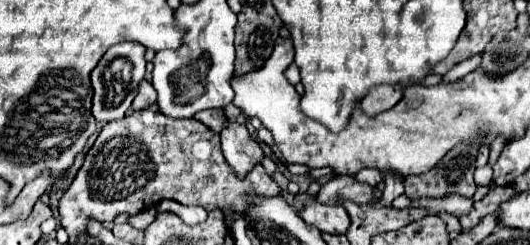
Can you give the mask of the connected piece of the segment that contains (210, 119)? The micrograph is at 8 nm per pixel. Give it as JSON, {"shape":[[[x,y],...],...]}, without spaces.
{"shape":[[[205,109],[205,111],[199,111],[199,113],[195,113],[195,119],[205,123],[213,133],[221,133],[223,125],[227,125],[227,117],[225,117],[223,109]]]}

